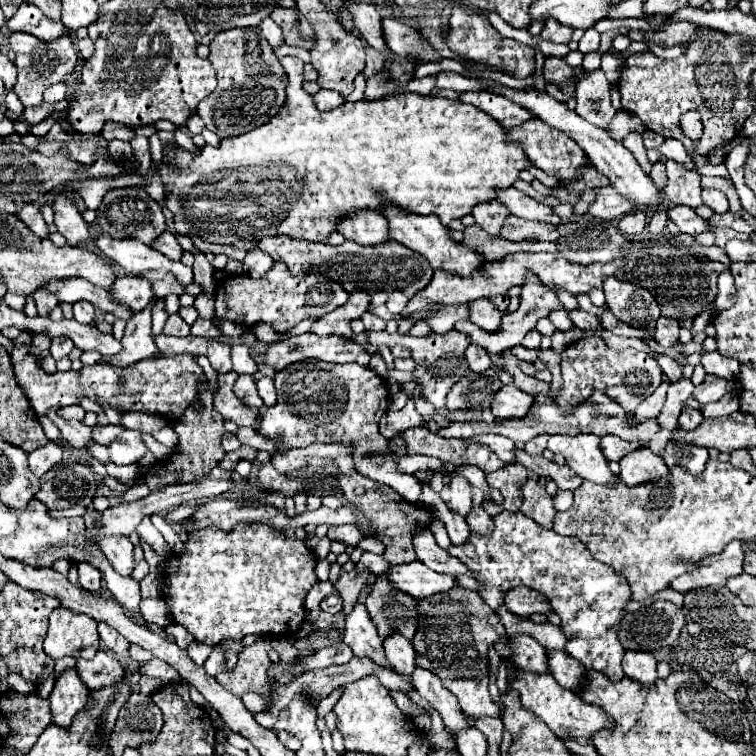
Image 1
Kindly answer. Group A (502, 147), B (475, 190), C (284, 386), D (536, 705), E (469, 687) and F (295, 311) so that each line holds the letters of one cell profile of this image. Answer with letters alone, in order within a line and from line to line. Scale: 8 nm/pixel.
A B
C
D
E
F

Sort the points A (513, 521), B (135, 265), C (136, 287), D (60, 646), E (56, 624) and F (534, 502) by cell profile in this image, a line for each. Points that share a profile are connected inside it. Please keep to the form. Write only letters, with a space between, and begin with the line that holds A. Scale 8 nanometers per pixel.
A
B
C
D E
F

